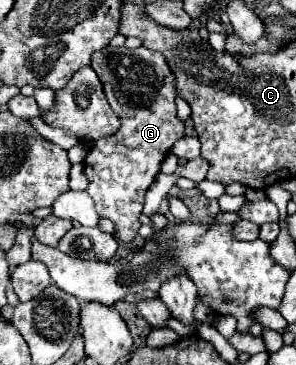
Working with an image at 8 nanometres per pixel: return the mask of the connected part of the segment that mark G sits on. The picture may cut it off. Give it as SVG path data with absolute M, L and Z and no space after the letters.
M105 47L93 53L91 67L103 83L109 105L121 119L121 129L113 137L95 141L87 153L83 161L89 179L87 193L95 201L95 211L115 223L115 237L129 243L141 227L139 215L145 193L161 171L161 161L183 135L183 123L175 117L175 77L165 57L145 47Z

